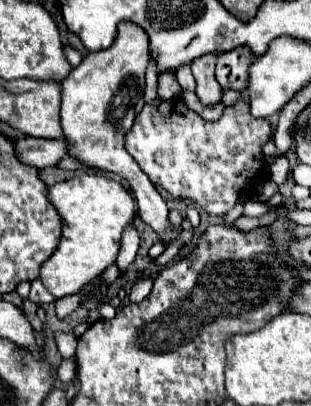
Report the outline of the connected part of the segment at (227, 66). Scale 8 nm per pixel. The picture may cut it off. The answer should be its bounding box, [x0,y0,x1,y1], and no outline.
[216,48,254,92]

